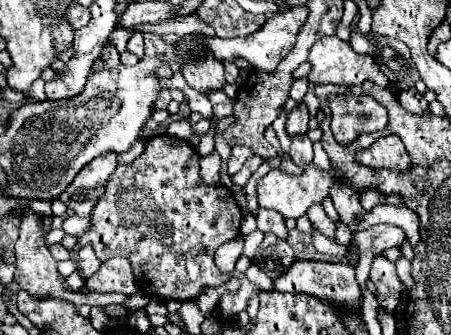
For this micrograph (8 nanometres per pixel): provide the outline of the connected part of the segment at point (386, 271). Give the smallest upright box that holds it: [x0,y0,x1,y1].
[369,256,403,314]

